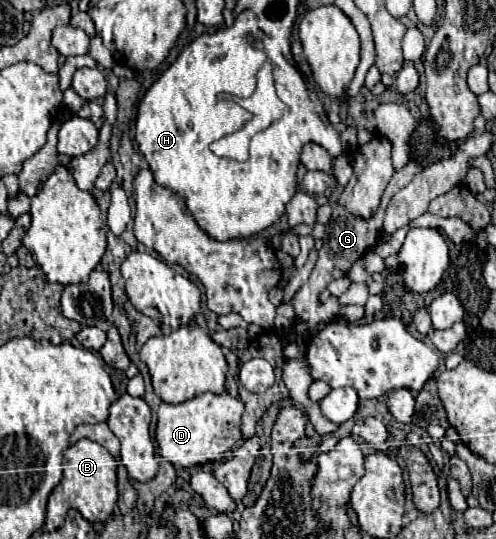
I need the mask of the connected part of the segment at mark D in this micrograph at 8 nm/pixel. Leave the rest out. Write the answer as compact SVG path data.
M226 391L220 395L202 393L180 405L160 403L156 425L156 443L160 457L180 467L194 467L204 465L208 461L224 459L224 453L234 449L242 439L240 435L242 413L244 403L238 397L228 395Z

